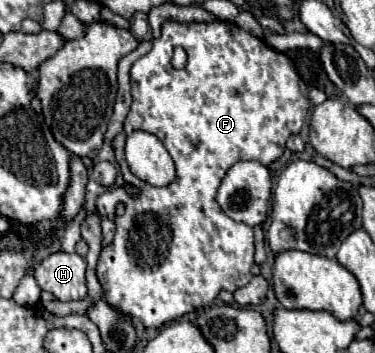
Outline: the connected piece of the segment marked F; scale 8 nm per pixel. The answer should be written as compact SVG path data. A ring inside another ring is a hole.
M165 22L161 38L153 40L153 50L131 66L133 104L125 122L127 128L113 140L123 180L125 184L133 184L139 194L131 196L125 186L121 186L107 190L97 198L97 212L115 222L115 240L111 246L101 250L97 262L97 278L103 286L103 296L113 308L141 320L147 328L159 328L169 320L209 306L223 288L235 292L237 288L249 284L253 278L253 274L249 274L253 266L253 228L231 220L217 204L215 194L221 178L235 162L259 160L263 164L271 164L285 152L283 146L287 138L291 134L299 134L305 120L305 110L311 108L309 100L305 98L307 88L309 86L299 78L285 54L275 52L263 40L241 30L233 22ZM175 44L183 46L189 56L183 70L175 70L171 66ZM129 130L157 134L169 148L177 168L177 178L171 184L157 188L137 180L137 176L131 174L123 156ZM117 202L125 202L125 214L121 216L115 214Z

